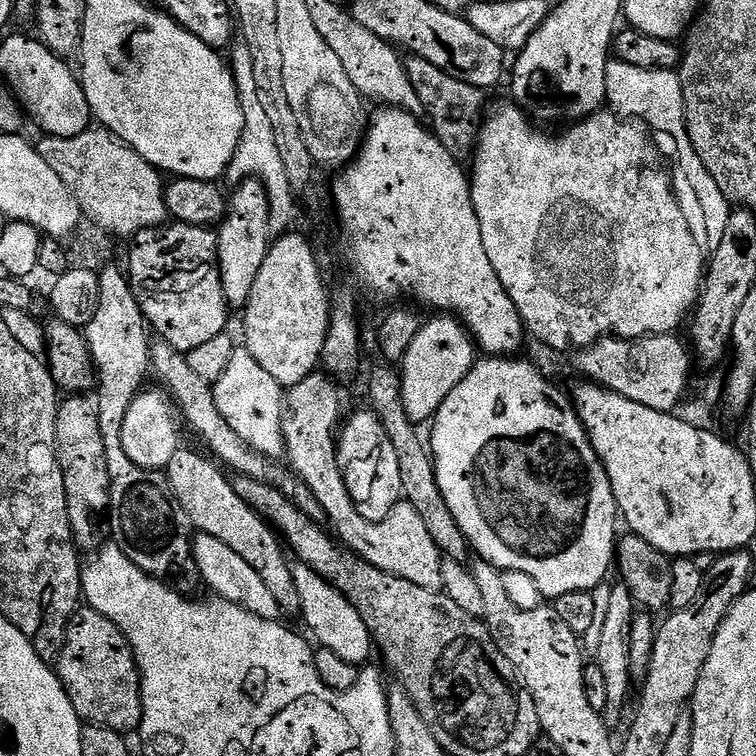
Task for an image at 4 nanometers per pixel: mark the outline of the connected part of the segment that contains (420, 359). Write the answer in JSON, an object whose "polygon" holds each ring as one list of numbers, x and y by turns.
{"polygon":[[448,314,436,319,440,320,421,323,418,338,410,342,410,350,406,350,399,369,402,406,406,406,406,414,417,426,427,425,435,417,442,402,446,402,450,390,454,390,454,386,458,386,458,382,470,374,478,359,478,349,468,329,459,320]]}

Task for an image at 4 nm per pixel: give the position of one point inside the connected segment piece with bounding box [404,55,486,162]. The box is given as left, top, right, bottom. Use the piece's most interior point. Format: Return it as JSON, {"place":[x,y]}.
{"place":[456,110]}

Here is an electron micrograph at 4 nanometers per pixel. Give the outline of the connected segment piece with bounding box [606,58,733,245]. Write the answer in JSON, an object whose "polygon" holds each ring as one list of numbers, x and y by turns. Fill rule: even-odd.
{"polygon":[[612,58,606,66,606,94,608,95,607,103,617,117,627,118,632,122,643,121,653,133,661,132,662,135,669,136,676,143,680,172,688,176,689,186,696,191,696,196,700,199,701,206,704,207,704,228,708,231,709,241,713,245,722,242,722,230,726,230,726,222,733,209,718,190,718,182,710,178,710,170,706,170,702,158,698,158,698,154,692,148,684,125,684,99,679,75,675,71,638,70,638,66,630,66,626,62]]}

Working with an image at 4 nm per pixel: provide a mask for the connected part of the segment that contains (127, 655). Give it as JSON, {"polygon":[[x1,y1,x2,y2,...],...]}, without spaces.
{"polygon":[[81,606,64,632,64,645,54,664,74,710,85,725,135,733,142,722,140,671,128,639,98,610]]}

